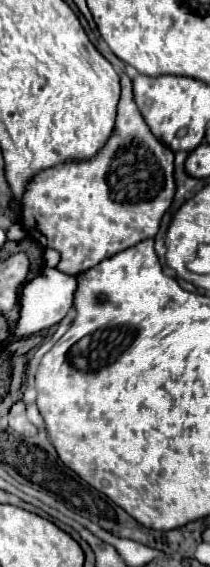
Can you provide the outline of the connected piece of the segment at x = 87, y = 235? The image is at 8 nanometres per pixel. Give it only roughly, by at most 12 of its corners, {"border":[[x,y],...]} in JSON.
{"border":[[121,75],[97,157],[39,173],[23,197],[79,275],[155,237],[173,151]]}

